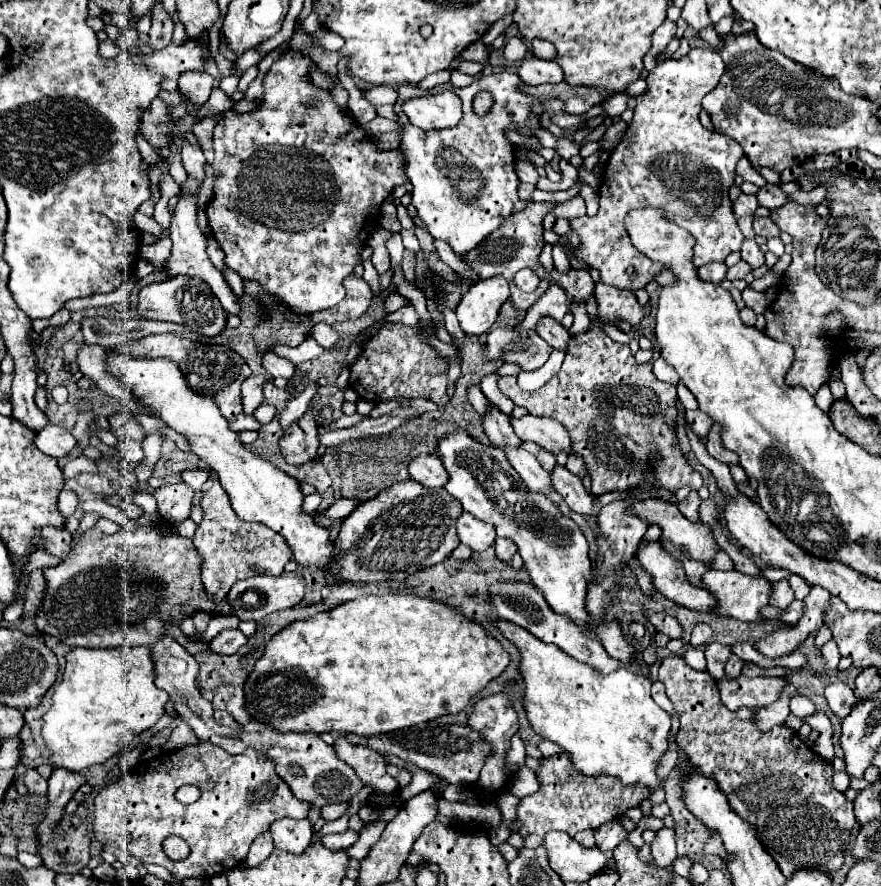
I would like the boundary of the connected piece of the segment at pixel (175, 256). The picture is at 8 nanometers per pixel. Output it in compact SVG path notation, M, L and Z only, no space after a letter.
M187 178L179 188L179 202L173 210L173 218L171 218L171 226L169 226L169 238L173 242L173 248L171 248L171 256L169 260L165 262L165 274L187 274L187 276L199 276L201 280L205 280L211 290L215 292L215 296L219 298L219 302L223 304L225 312L229 314L239 314L241 310L241 302L235 300L235 294L231 292L229 284L225 282L223 274L211 264L209 256L207 256L207 238L205 234L201 232L199 224L197 224L197 194L201 190L201 180L195 180L195 178Z

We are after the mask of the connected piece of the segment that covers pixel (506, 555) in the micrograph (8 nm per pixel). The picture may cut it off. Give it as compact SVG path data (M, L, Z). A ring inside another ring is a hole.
M497 538L497 542L495 542L495 556L497 556L501 562L511 562L511 558L513 558L515 552L517 552L517 546L515 546L511 540Z

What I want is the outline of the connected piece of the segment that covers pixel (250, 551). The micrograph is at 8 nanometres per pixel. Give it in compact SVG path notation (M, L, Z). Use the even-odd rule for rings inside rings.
M213 476L213 486L203 494L201 498L203 508L203 520L195 530L193 544L199 550L203 558L203 584L213 600L223 600L229 592L229 588L243 578L255 576L255 574L269 574L279 576L283 574L283 566L292 559L293 553L277 532L255 522L241 520L229 504L227 492L219 484L219 478Z

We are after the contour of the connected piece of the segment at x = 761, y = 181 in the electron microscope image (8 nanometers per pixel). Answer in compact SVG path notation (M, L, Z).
M743 156L741 160L739 160L739 164L737 164L737 174L741 176L741 178L745 178L747 182L753 182L753 184L757 184L759 188L763 188L767 182L765 182L765 178L749 164L749 160Z

